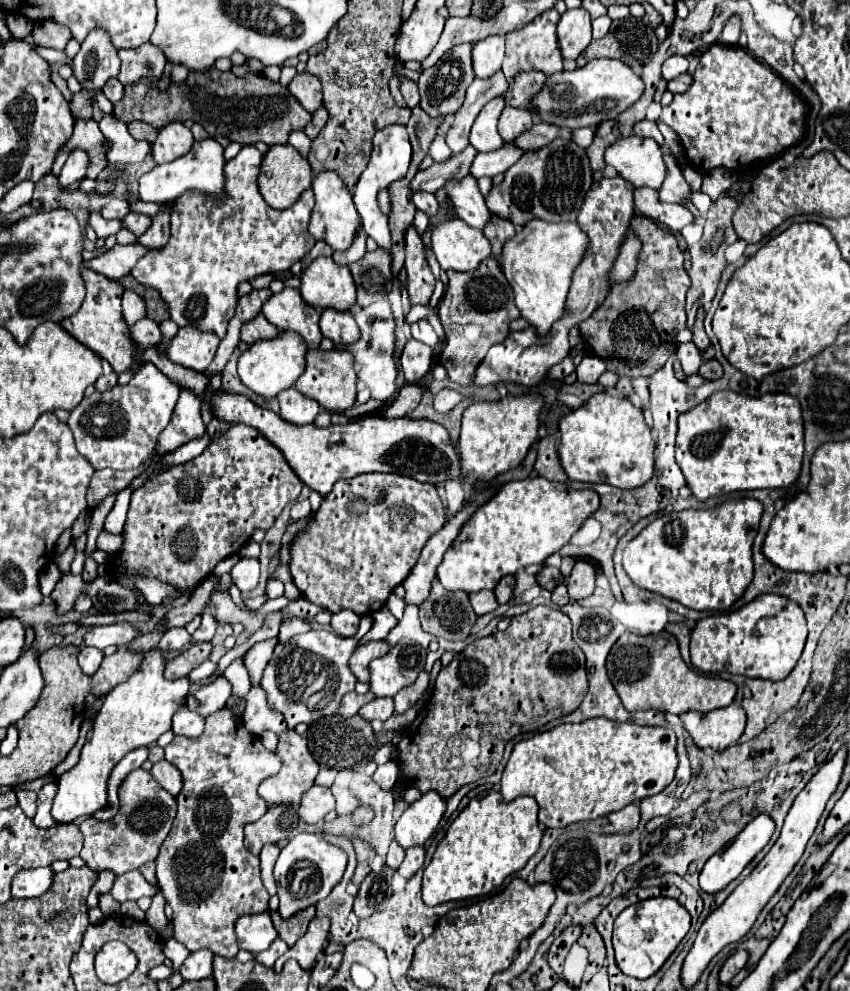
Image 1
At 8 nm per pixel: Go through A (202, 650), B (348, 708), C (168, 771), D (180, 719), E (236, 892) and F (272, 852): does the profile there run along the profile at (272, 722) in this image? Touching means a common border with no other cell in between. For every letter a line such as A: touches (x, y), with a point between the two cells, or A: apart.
A: apart
B: apart
C: apart
D: apart
E: touches (246, 728)
F: apart

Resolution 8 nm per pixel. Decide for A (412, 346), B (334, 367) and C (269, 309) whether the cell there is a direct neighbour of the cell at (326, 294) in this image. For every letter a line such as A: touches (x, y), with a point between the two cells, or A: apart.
A: apart
B: apart
C: touches (306, 301)

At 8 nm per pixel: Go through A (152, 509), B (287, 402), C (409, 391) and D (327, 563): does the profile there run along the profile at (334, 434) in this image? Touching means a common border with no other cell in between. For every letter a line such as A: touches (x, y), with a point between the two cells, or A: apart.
A: touches (274, 445)
B: touches (293, 423)
C: touches (393, 418)
D: touches (380, 472)

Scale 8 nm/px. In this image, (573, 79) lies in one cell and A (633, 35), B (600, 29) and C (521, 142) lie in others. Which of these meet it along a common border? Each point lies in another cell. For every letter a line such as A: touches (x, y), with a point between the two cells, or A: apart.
A: touches (612, 58)
B: apart
C: touches (548, 123)

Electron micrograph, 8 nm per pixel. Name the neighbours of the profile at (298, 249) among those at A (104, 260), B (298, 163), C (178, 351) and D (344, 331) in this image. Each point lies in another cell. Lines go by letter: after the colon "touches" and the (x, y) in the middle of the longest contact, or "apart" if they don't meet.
A: touches (138, 261)
B: touches (262, 196)
C: touches (202, 329)
D: apart

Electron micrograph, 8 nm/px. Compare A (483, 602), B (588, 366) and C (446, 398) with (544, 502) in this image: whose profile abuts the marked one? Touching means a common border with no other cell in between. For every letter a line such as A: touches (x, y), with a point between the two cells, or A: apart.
A: touches (481, 590)
B: apart
C: apart

